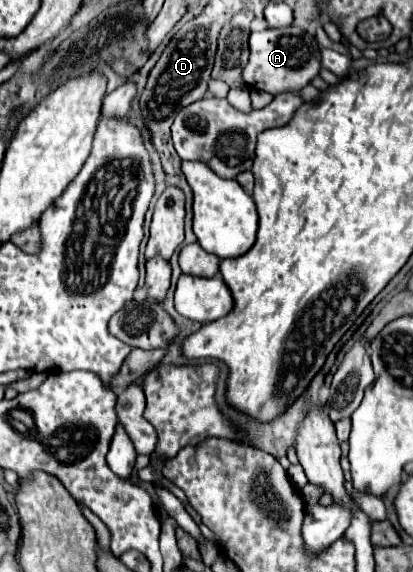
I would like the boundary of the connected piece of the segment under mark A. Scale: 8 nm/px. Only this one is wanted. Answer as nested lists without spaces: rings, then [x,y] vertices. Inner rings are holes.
[[[296,26],[276,30],[268,28],[250,34],[250,60],[242,72],[242,78],[246,86],[276,96],[286,90],[302,90],[320,74],[320,68],[320,44],[310,32]]]

